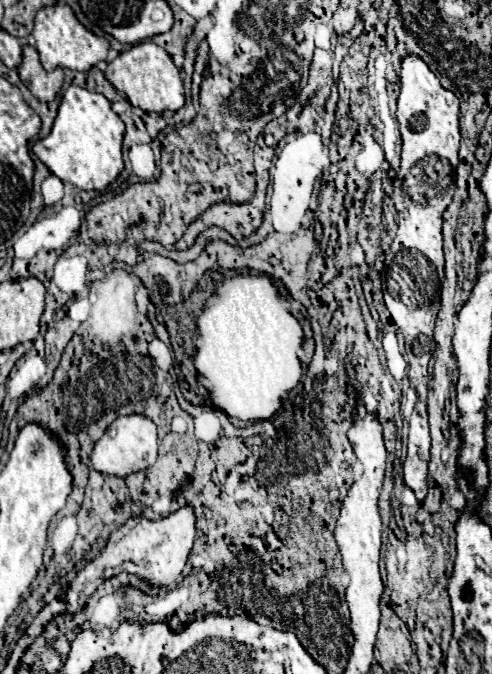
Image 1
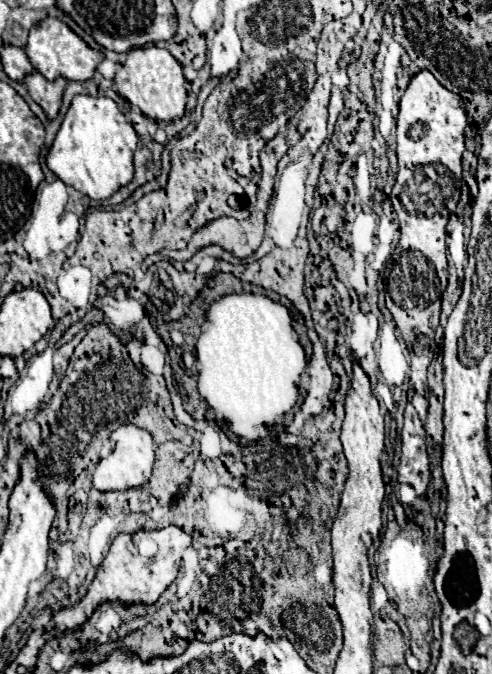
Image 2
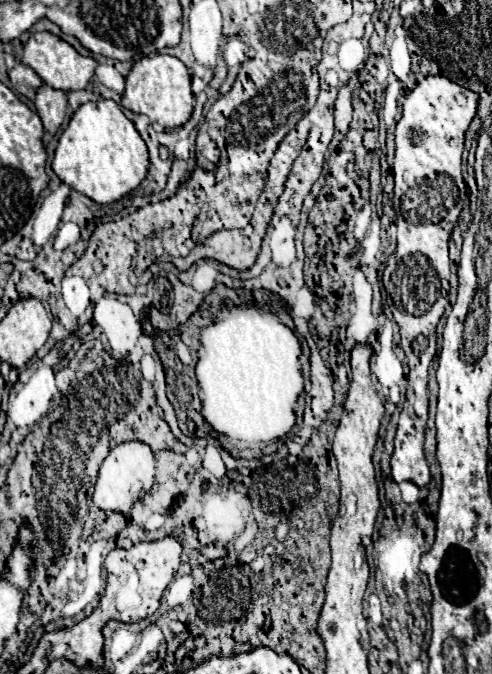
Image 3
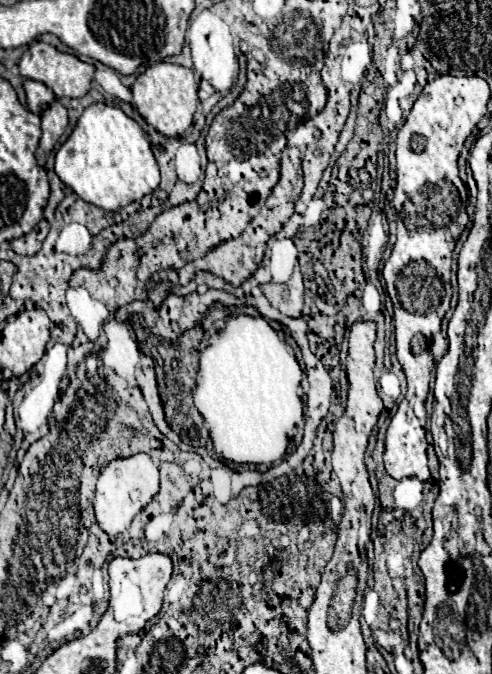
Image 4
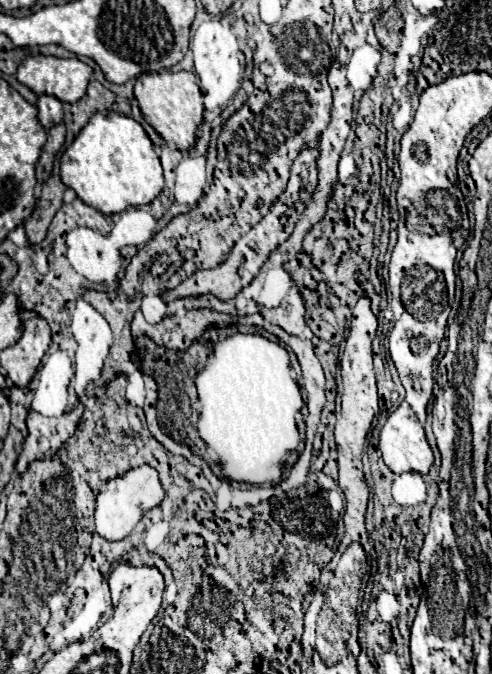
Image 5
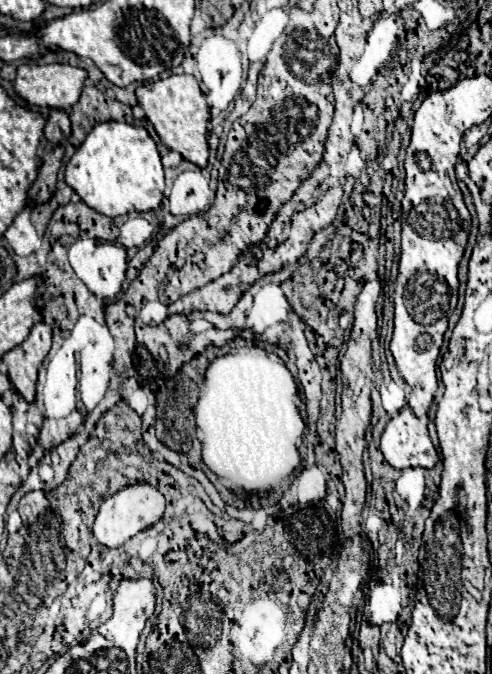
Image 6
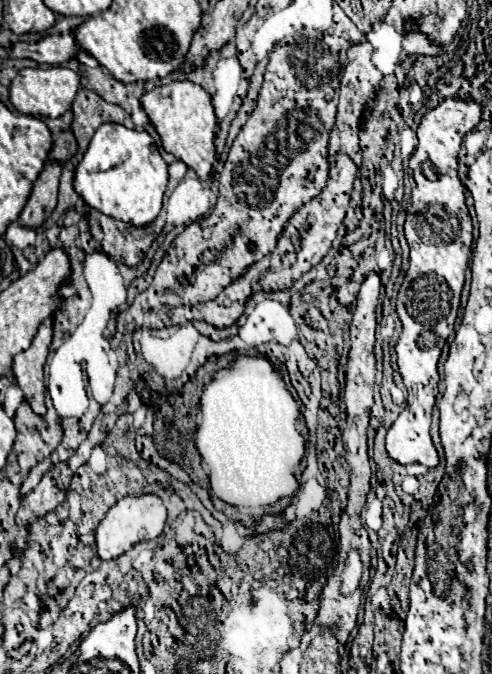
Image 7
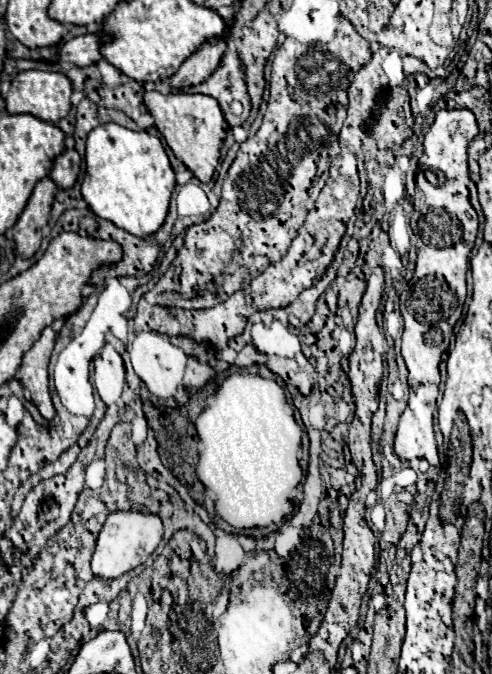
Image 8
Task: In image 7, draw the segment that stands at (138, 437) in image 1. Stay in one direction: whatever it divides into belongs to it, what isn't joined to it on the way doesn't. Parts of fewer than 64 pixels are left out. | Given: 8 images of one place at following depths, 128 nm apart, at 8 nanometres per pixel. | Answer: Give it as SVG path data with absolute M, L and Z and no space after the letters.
M144 494L144 496L124 496L118 500L102 518L102 522L96 528L96 544L98 544L98 556L102 560L118 558L126 550L130 550L136 542L152 540L156 538L166 526L166 508L162 500L156 494Z

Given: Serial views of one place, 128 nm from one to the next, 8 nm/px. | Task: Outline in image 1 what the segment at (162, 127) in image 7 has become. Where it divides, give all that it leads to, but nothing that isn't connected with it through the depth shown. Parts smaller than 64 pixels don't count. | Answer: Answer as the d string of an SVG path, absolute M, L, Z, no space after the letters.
M140 42L118 54L108 68L104 70L106 80L124 94L132 106L138 106L146 112L164 112L164 110L180 110L184 106L184 86L178 68L174 66L170 54L156 46L154 42Z

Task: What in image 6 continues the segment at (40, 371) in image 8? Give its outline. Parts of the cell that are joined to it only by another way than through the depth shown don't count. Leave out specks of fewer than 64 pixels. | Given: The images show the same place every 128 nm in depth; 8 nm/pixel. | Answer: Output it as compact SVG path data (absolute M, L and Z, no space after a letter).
M44 322L32 326L30 336L16 348L4 354L2 362L8 366L8 376L14 388L28 400L34 400L36 376L42 360L50 352L52 344L52 328Z

